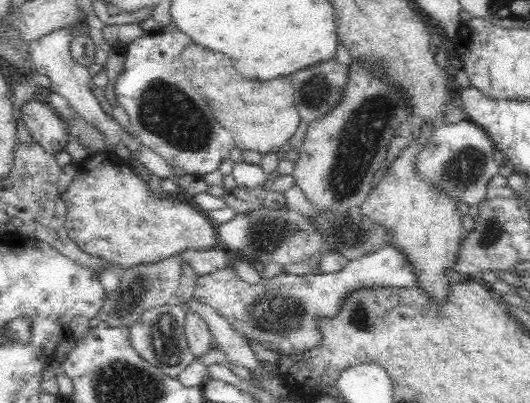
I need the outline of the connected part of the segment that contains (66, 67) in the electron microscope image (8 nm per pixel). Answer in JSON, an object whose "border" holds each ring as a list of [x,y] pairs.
{"border":[[[80,20],[77,24],[56,28],[52,30],[52,32],[48,32],[46,36],[40,36],[40,38],[36,38],[36,40],[31,40],[29,42],[29,63],[33,68],[33,72],[48,76],[51,80],[50,89],[64,96],[74,110],[77,110],[81,116],[86,118],[88,122],[95,124],[98,130],[105,134],[107,146],[109,146],[108,150],[113,151],[112,146],[121,142],[121,144],[125,144],[129,147],[134,158],[137,158],[138,162],[144,164],[147,170],[152,172],[154,176],[158,176],[158,178],[173,178],[174,181],[178,180],[178,176],[181,172],[175,167],[171,167],[160,155],[157,155],[156,152],[142,146],[138,137],[135,136],[135,138],[132,138],[114,119],[112,120],[112,118],[108,117],[100,107],[96,95],[90,91],[90,86],[93,86],[93,76],[87,72],[83,65],[80,65],[72,59],[69,51],[74,37],[78,35],[90,35],[89,33],[88,24],[84,22],[84,20]]]}

